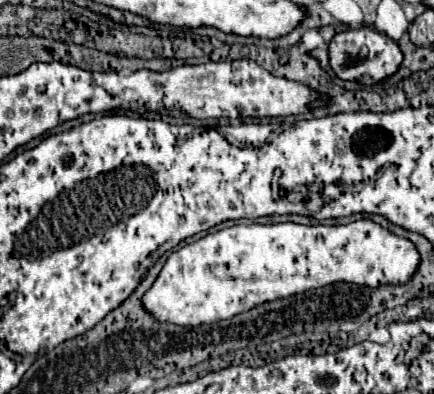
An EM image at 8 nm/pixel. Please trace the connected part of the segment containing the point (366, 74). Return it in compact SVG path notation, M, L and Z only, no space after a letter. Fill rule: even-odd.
M358 28L358 30L340 32L328 44L328 50L330 50L330 66L334 68L336 76L342 80L356 80L364 86L372 86L372 84L392 76L402 62L400 46L392 38L380 34L372 28Z

